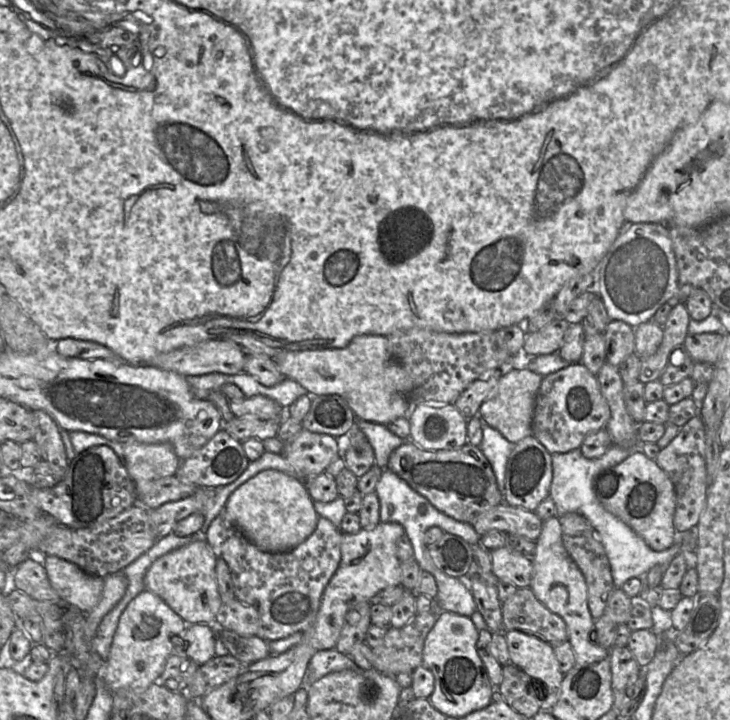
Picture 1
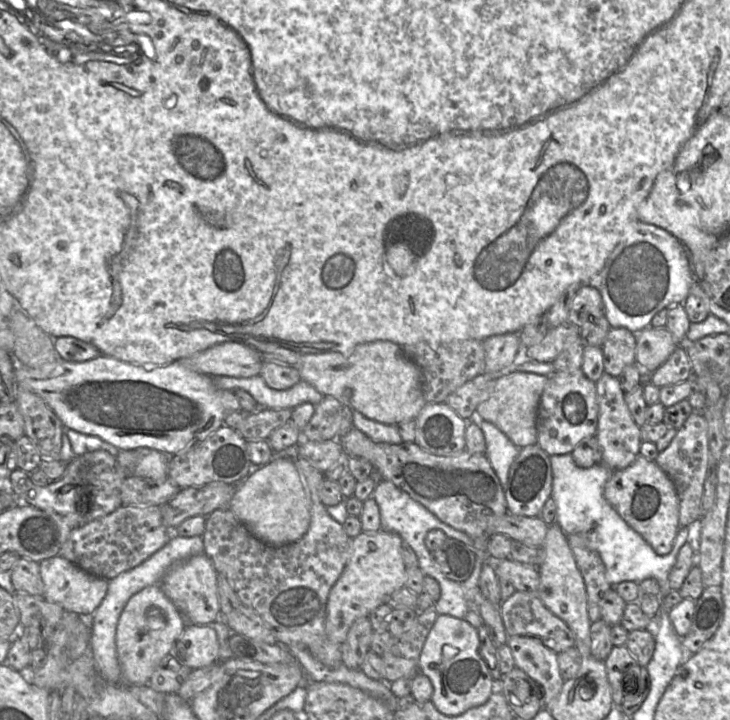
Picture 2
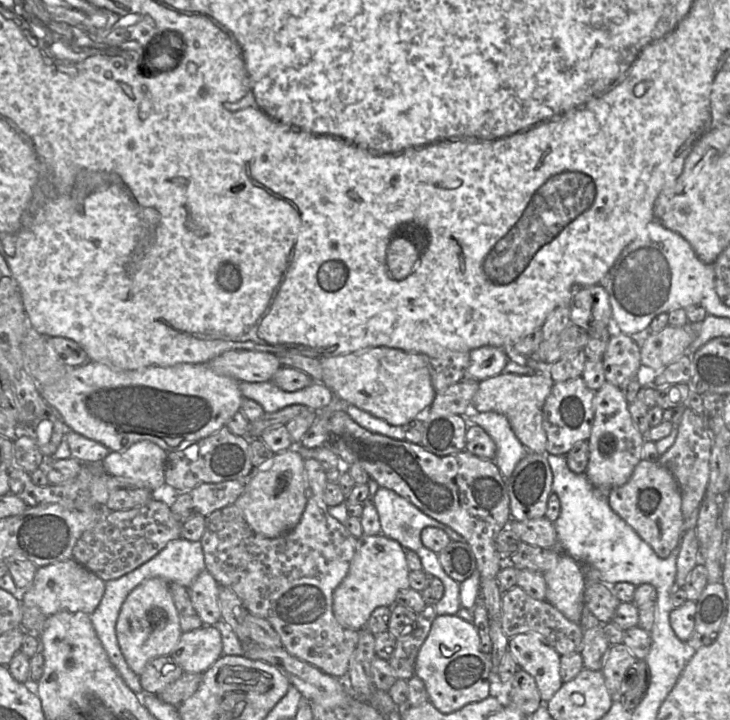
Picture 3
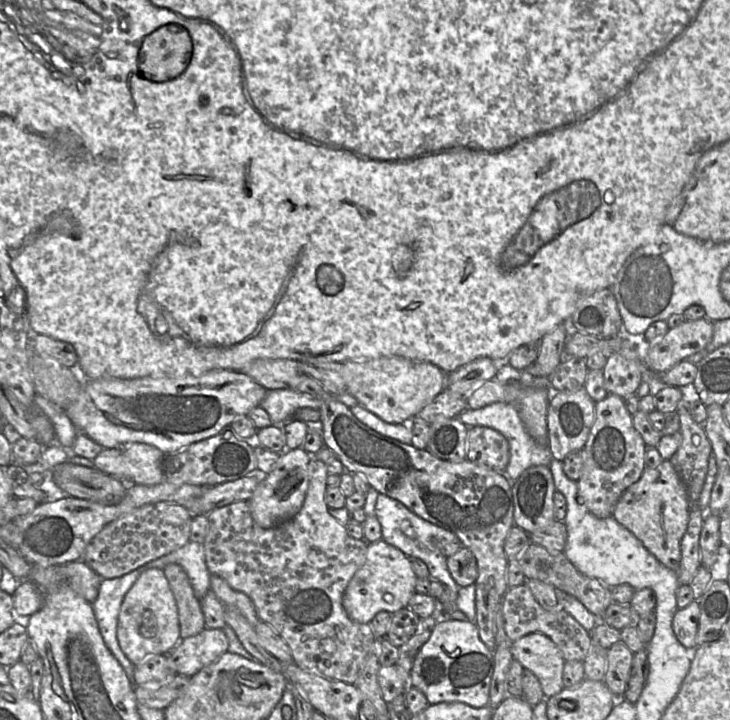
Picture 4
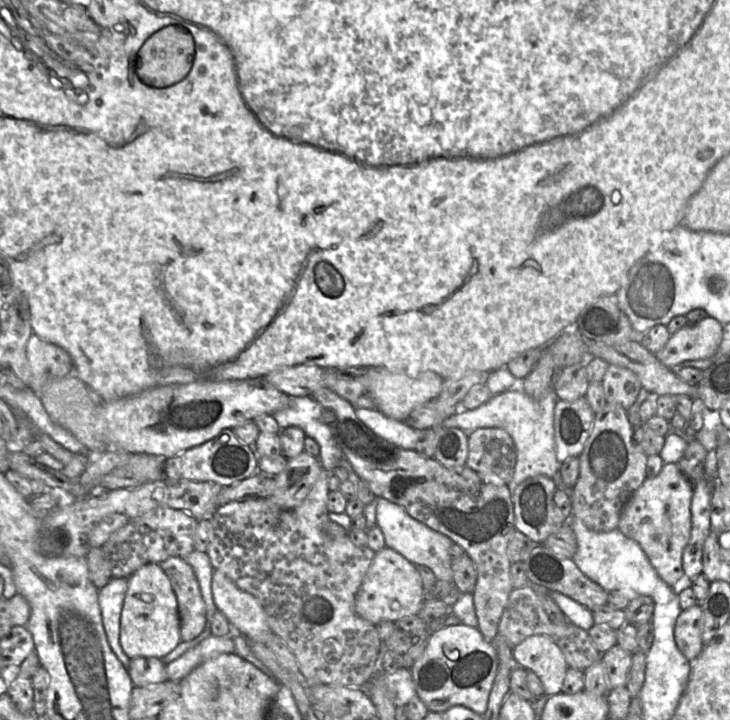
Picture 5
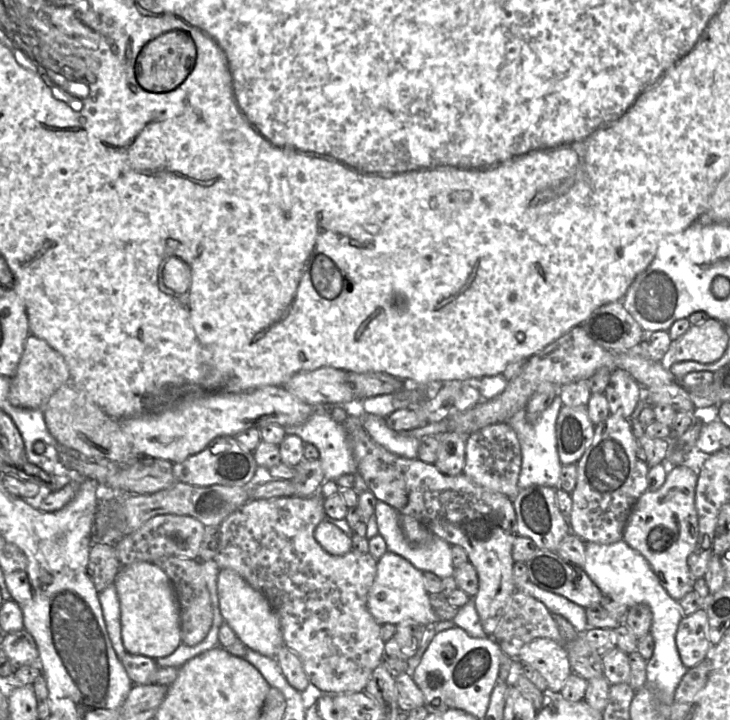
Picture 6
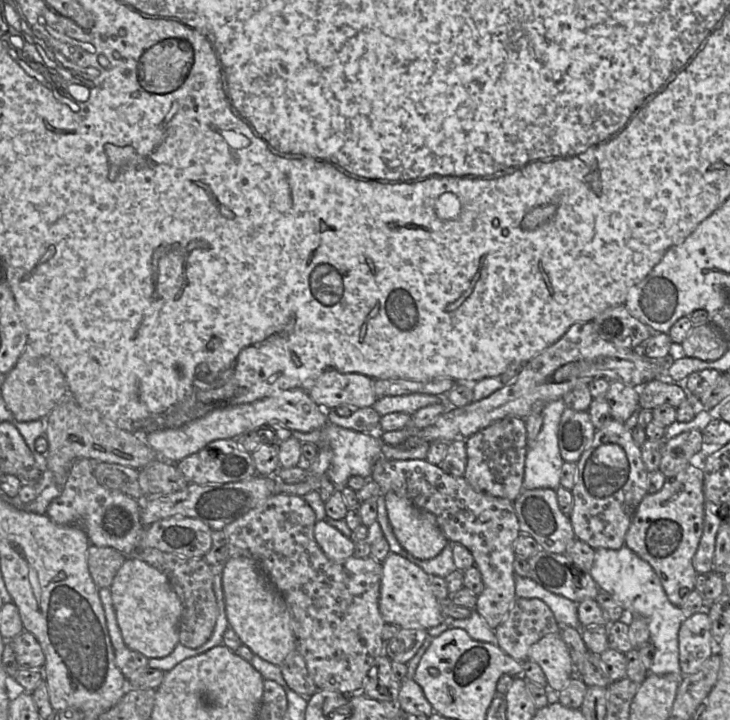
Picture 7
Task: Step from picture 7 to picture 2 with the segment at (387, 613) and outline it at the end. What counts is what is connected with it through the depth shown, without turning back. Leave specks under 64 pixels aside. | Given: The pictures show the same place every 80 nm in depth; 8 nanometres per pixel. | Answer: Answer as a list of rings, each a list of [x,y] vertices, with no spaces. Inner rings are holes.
[[[380,529],[376,532],[362,531],[352,538],[350,555],[347,564],[338,580],[332,586],[326,606],[326,634],[334,643],[342,644],[352,624],[361,617],[369,617],[370,613],[383,603],[388,604],[388,599],[396,590],[405,586],[406,566],[402,556],[403,539],[398,533]]]

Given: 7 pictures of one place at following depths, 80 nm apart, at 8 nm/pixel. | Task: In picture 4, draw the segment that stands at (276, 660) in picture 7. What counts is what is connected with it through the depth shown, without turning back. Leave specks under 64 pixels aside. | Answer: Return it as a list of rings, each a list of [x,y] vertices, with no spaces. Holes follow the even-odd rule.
[[[210,575],[210,589],[224,606],[236,607],[253,627],[261,621],[252,600],[246,594],[232,589],[221,577]]]

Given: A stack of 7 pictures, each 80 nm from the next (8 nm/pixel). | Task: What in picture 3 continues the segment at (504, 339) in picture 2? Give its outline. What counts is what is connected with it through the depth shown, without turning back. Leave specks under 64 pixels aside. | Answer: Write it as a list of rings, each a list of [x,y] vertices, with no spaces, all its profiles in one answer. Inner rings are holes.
[[[482,346],[470,351],[470,363],[463,380],[481,382],[503,372],[509,362],[506,349],[495,346]]]

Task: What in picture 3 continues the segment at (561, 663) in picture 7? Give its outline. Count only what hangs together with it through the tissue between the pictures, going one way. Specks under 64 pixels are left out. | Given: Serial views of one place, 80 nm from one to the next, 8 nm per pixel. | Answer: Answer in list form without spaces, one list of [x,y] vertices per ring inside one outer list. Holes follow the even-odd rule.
[[[537,632],[511,637],[508,651],[518,666],[535,679],[542,701],[549,702],[563,685],[558,652]]]

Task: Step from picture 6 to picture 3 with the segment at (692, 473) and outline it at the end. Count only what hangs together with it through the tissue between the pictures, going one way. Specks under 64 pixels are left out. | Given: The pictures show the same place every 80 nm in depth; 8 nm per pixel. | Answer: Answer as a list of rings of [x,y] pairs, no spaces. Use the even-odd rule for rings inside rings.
[[[641,459],[629,480],[609,491],[608,503],[659,558],[668,558],[679,545],[685,522],[681,493],[673,475],[659,461]]]

